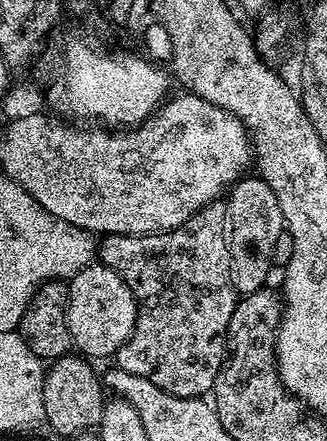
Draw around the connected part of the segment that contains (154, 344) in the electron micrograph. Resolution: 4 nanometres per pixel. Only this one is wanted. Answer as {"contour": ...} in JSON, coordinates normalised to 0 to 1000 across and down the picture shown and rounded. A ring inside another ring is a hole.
{"contour":[[[633,463],[572,494],[560,512],[526,517],[520,526],[459,535],[312,533],[303,590],[388,639],[419,687],[407,755],[358,796],[355,832],[388,839],[388,848],[425,848],[425,857],[450,857],[450,866],[474,866],[474,875],[547,902],[615,902],[648,891],[657,857],[688,819],[688,753],[731,678],[706,639],[691,465]]]}

